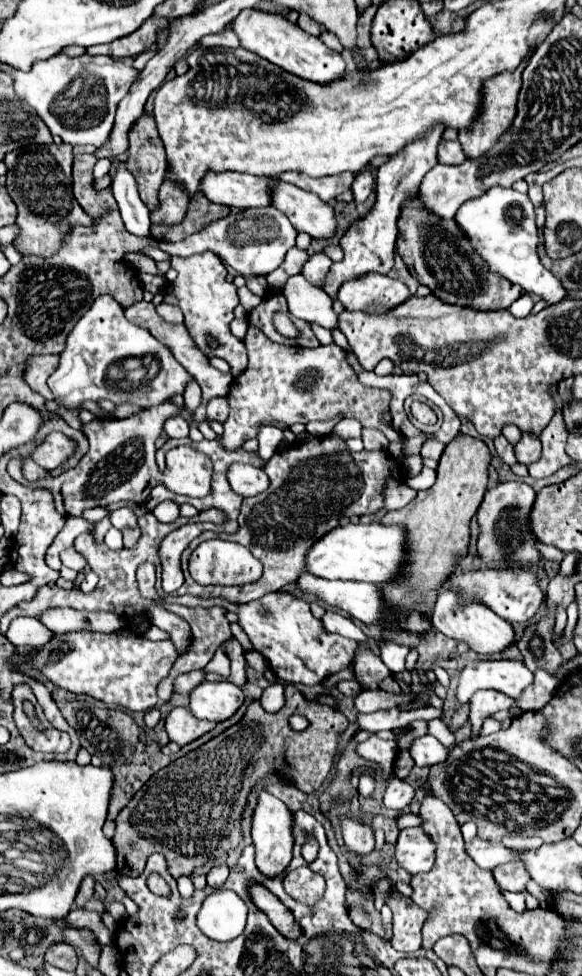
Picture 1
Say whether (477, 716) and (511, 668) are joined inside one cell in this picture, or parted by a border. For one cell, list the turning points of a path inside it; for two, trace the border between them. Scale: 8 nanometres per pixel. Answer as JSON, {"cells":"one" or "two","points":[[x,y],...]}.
{"cells":"two","points":[[468,704],[469,699],[481,689],[494,689],[495,691],[505,693],[505,695],[515,700]]}

